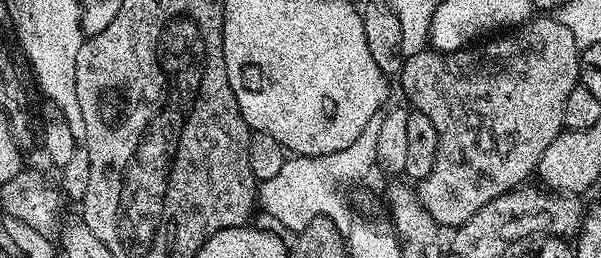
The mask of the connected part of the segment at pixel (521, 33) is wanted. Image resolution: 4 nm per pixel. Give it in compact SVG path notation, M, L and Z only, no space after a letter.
M536 16L525 22L524 25L515 27L514 32L504 32L499 36L489 37L487 40L473 44L463 50L442 54L438 50L425 48L416 54L407 55L403 59L404 67L400 70L400 86L402 89L412 90L412 94L416 98L422 97L424 90L448 90L448 115L445 118L442 116L436 118L436 127L440 137L438 140L438 156L434 160L434 168L430 172L430 176L419 179L418 182L418 193L422 200L422 208L426 208L426 212L430 212L430 216L434 216L438 225L442 228L448 228L448 226L455 228L466 224L466 220L470 220L470 216L474 216L474 212L478 212L478 208L490 204L490 200L494 200L499 194L514 190L517 186L529 181L528 173L531 170L533 173L539 167L542 152L546 152L546 148L550 148L553 140L564 130L566 96L570 96L570 92L580 80L580 52L581 47L576 45L574 32L570 32L570 28L566 28L566 24L562 24L559 17Z

